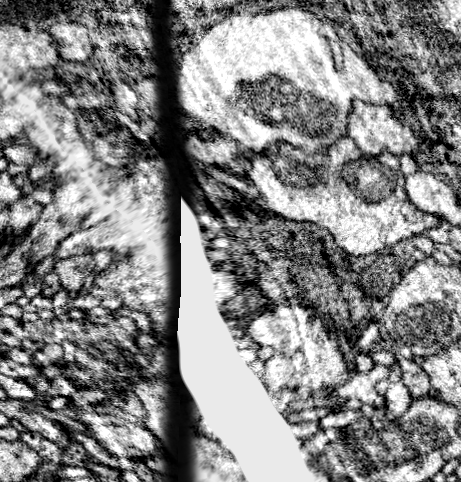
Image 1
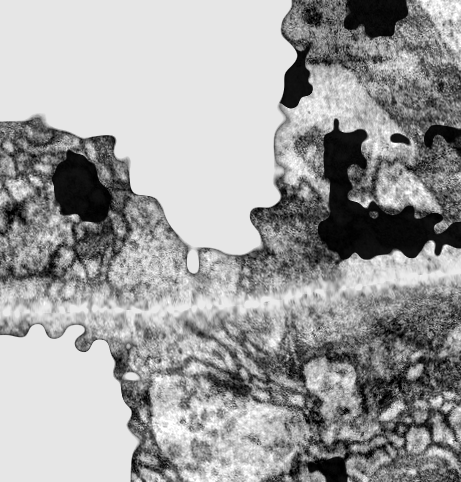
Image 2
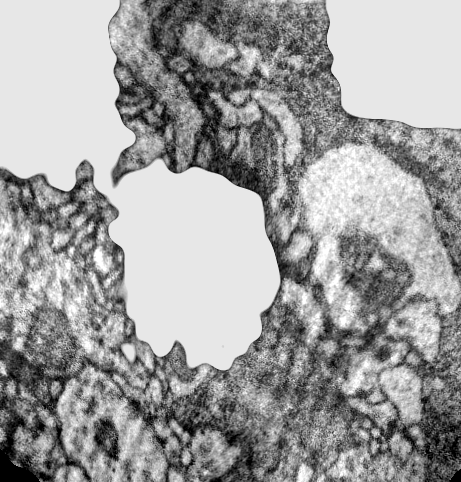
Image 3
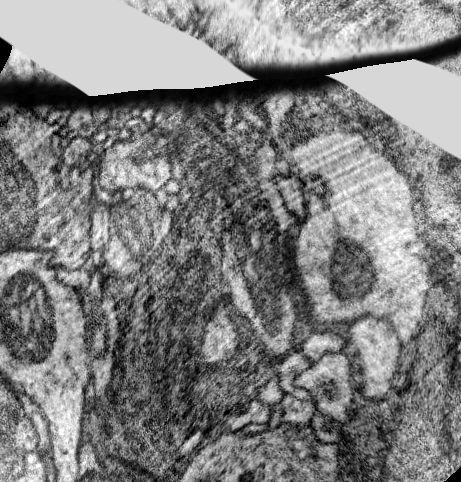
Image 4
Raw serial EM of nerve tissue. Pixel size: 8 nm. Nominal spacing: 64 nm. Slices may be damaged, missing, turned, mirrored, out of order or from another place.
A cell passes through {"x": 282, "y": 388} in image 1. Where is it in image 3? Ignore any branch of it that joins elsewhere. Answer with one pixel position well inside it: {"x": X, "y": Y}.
{"x": 215, "y": 456}

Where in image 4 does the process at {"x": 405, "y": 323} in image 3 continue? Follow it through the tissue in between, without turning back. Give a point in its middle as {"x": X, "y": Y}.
{"x": 378, "y": 350}

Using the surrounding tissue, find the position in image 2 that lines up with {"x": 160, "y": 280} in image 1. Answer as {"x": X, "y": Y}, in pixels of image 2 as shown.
{"x": 145, "y": 265}

